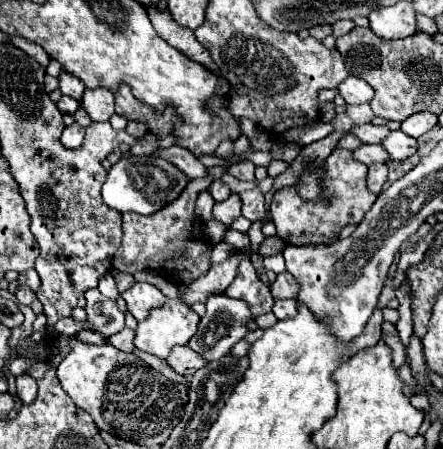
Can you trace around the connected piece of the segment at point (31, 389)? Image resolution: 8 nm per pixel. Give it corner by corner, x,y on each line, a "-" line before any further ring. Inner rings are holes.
17,376
17,396
21,404
31,404
37,396
37,382
31,376

